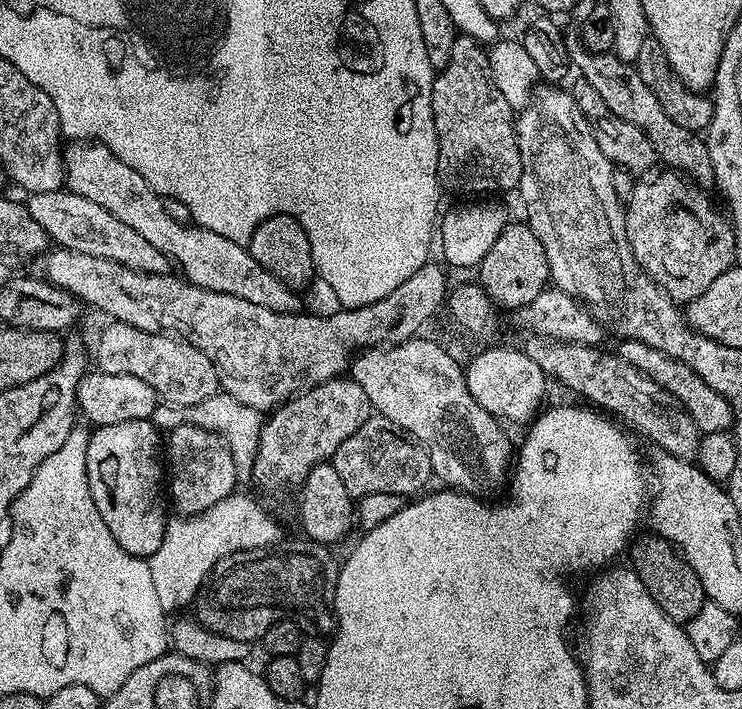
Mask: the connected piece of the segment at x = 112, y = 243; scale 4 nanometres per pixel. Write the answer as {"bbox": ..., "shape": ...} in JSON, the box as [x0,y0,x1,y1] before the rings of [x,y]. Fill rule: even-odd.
{"bbox":[26,190,170,273],"shape":[[[67,190],[33,192],[27,197],[26,203],[34,222],[42,226],[53,245],[98,258],[110,258],[110,262],[122,262],[122,266],[130,266],[130,270],[162,273],[169,271],[170,261],[166,254],[162,254],[162,250],[158,250],[153,243],[146,242],[146,238],[142,238],[138,230],[126,226],[126,222],[116,218],[105,207],[98,206],[98,202],[82,198],[82,194]]]}

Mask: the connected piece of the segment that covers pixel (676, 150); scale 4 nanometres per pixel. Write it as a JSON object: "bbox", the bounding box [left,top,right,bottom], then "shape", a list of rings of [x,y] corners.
{"bbox":[564,35,713,186],"shape":[[[565,35],[564,45],[568,47],[568,59],[578,71],[579,79],[590,82],[598,94],[602,94],[602,102],[618,118],[626,118],[626,122],[634,122],[646,138],[654,146],[656,155],[661,165],[675,170],[688,177],[689,180],[701,185],[708,186],[713,183],[712,166],[708,145],[705,137],[699,132],[686,130],[686,126],[678,126],[662,110],[662,102],[658,102],[658,94],[642,82],[642,74],[638,74],[635,63],[618,58],[616,53],[611,52],[591,52],[580,40],[579,35]]]}

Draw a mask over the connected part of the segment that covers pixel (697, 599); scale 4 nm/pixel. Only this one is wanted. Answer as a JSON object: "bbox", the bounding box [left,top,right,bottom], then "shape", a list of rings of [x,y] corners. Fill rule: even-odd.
{"bbox":[631,534,706,625],"shape":[[[655,534],[642,536],[631,545],[631,567],[638,574],[638,578],[642,578],[642,586],[650,590],[650,598],[654,598],[654,602],[660,604],[660,609],[675,624],[687,625],[688,620],[694,618],[694,614],[698,614],[698,610],[702,608],[706,599],[702,582],[698,582],[698,574],[694,574],[692,567],[687,564],[669,540],[661,540]]]}

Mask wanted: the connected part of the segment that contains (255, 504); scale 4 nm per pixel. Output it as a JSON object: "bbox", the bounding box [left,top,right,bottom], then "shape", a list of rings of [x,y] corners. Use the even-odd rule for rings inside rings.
{"bbox":[147,495,281,613],"shape":[[[230,495],[195,516],[169,519],[164,528],[162,546],[158,546],[158,550],[147,557],[150,578],[154,578],[154,594],[165,613],[186,607],[192,599],[193,603],[201,595],[212,567],[223,556],[251,548],[270,548],[281,543],[279,522],[258,501],[240,495]]]}

